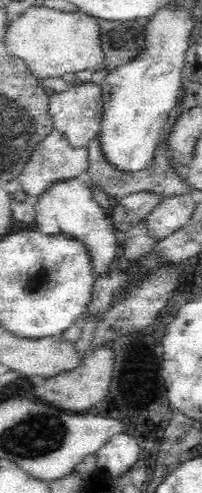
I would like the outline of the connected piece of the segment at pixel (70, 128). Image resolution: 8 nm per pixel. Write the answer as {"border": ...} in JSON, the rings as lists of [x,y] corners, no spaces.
{"border":[[[76,81],[70,84],[66,90],[52,92],[49,96],[49,109],[54,126],[61,130],[72,146],[87,146],[90,140],[96,138],[102,118],[102,93],[101,85]]]}

